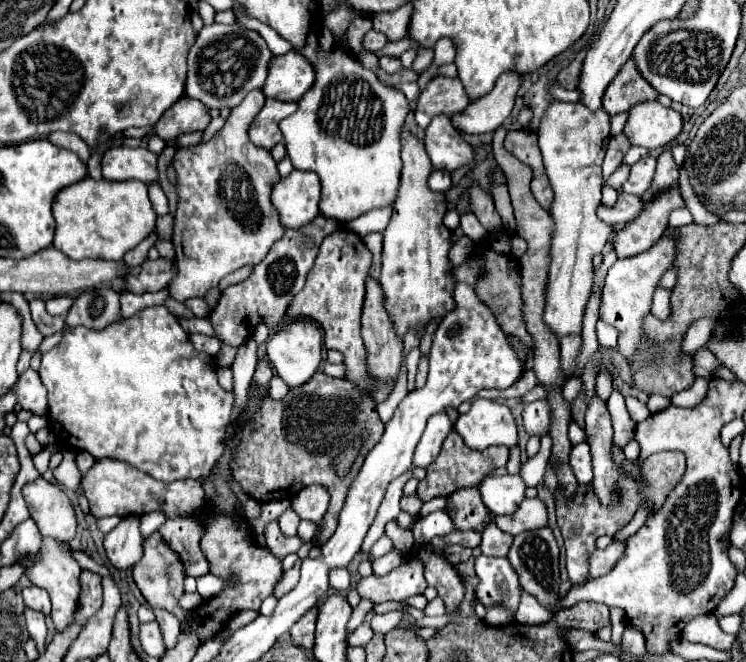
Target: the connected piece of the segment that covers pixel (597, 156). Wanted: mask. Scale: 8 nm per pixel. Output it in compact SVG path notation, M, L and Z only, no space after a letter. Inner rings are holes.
M550 102L538 128L540 152L544 156L546 176L554 192L550 208L554 232L550 242L544 322L558 338L582 334L584 310L594 284L592 258L600 254L604 244L616 232L614 224L602 222L596 214L602 190L602 160L606 154L608 140L610 116L604 110L590 112L586 106L574 102Z

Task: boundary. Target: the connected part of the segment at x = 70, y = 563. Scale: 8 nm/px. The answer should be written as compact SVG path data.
M42 538L40 552L26 556L22 560L22 564L26 568L28 580L32 584L48 590L48 594L52 598L52 614L50 616L56 624L56 630L64 630L68 624L72 624L72 618L74 618L74 610L76 610L76 604L78 604L78 592L80 592L80 572L82 572L82 568L72 558L66 544L62 544L58 540L48 540L48 538Z

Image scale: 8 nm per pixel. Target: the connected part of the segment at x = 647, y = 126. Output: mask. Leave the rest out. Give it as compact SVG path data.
M642 102L634 104L628 110L628 120L624 134L632 146L642 148L662 148L674 142L682 130L682 116L672 108L664 108L660 102Z

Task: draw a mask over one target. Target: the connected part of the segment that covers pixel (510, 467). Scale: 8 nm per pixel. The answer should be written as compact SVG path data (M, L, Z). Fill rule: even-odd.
M514 446L514 448L510 448L510 455L508 464L506 464L506 470L508 470L510 474L518 474L518 472L520 472L521 466L522 464L519 446Z

